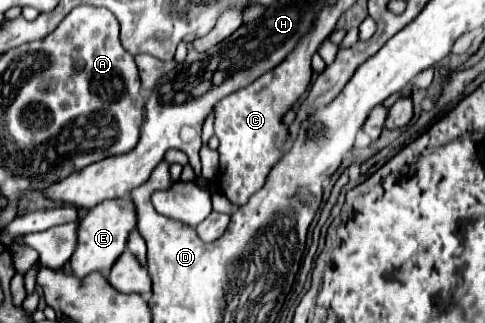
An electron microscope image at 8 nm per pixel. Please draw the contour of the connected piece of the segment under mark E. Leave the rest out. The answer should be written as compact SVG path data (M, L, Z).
M117 198L97 204L87 212L87 216L79 222L79 242L77 250L73 252L69 264L77 278L85 278L91 272L109 272L115 260L127 246L127 238L135 228L135 208L129 198Z

